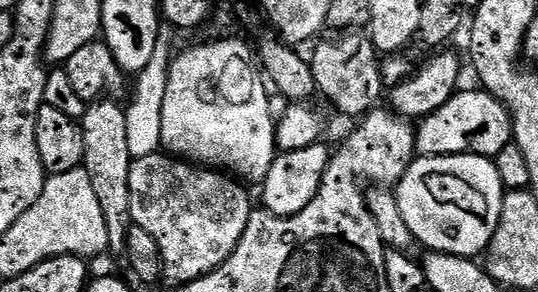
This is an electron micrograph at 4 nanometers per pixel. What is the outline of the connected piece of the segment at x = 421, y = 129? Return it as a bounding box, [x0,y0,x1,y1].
[416,90,513,157]

